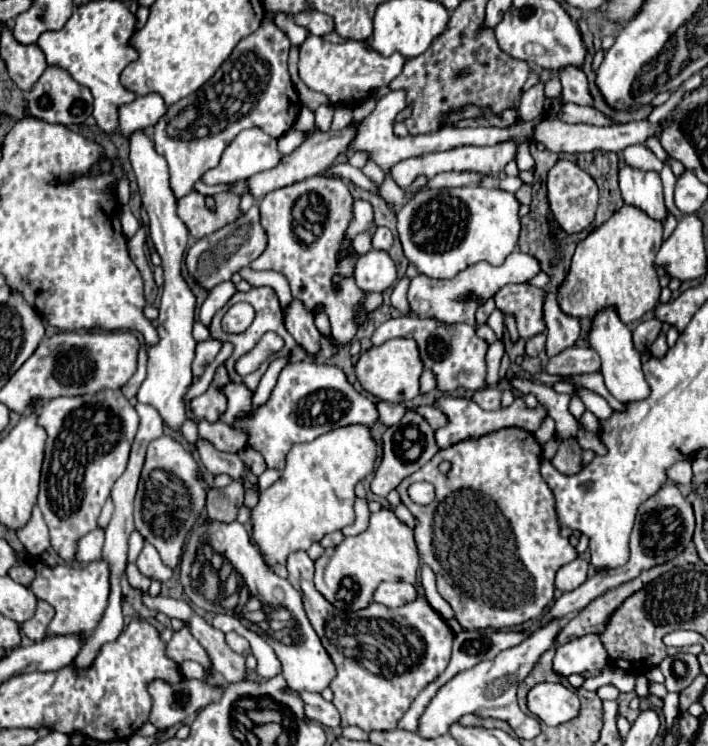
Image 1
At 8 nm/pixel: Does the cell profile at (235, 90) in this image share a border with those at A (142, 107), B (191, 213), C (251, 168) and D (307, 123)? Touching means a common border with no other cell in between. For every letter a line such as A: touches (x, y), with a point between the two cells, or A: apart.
A: touches (161, 117)
B: touches (185, 195)
C: touches (232, 140)
D: touches (296, 116)

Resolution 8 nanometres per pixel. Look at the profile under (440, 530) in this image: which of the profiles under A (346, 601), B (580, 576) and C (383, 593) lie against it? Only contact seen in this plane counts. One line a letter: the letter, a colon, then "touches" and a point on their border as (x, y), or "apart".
A: touches (416, 546)
B: touches (560, 568)
C: apart

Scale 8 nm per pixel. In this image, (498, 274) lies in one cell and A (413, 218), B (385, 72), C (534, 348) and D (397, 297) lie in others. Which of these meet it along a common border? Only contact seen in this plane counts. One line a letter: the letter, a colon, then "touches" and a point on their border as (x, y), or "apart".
A: touches (467, 267)
B: apart
C: apart
D: touches (406, 297)

